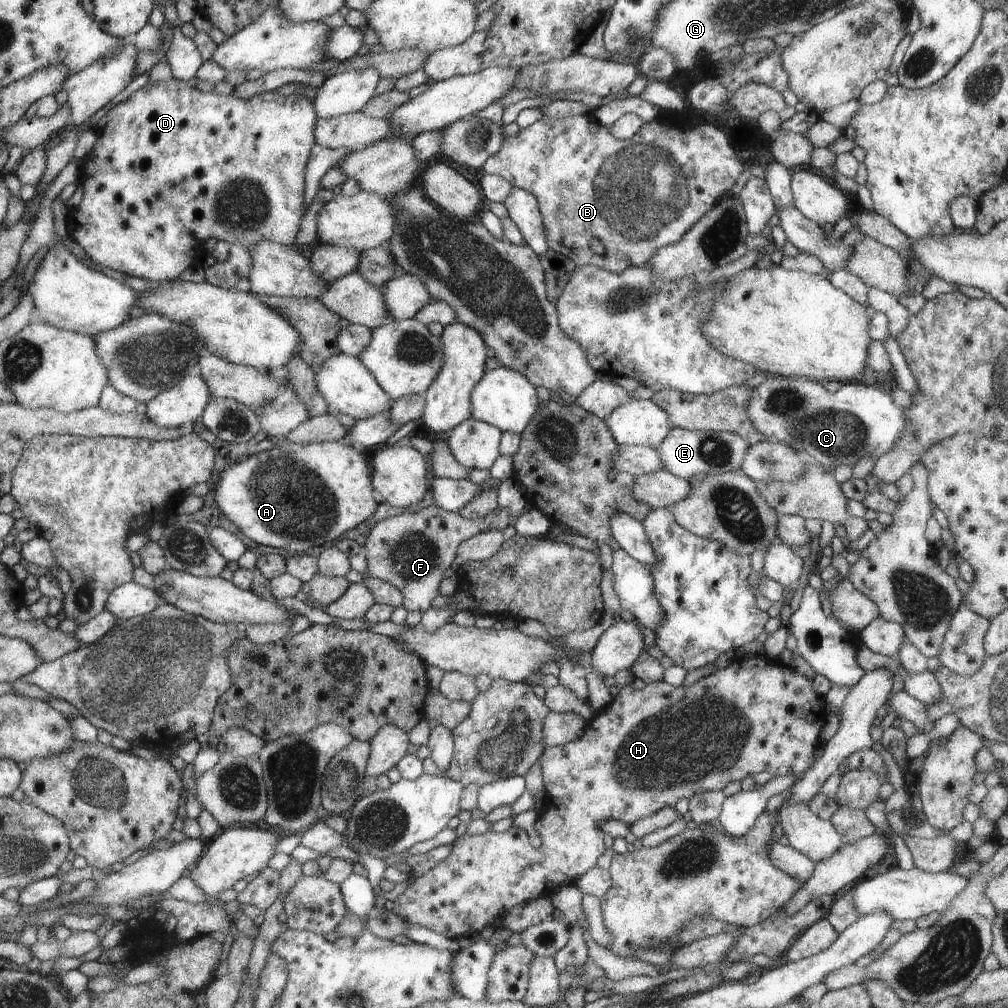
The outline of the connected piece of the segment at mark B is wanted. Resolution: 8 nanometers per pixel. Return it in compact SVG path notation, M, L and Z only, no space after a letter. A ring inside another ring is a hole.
M587 114L568 116L568 118L550 118L550 116L542 115L542 118L538 122L534 122L534 124L531 124L527 128L520 129L518 134L506 136L501 150L485 163L483 169L485 173L500 176L500 178L508 180L513 187L527 190L536 197L540 212L542 212L542 218L544 218L544 228L546 228L546 238L548 238L550 251L563 254L566 258L573 260L578 266L584 266L584 264L590 263L592 266L596 266L596 268L605 268L608 272L622 274L622 272L628 270L628 267L636 266L638 268L638 266L648 263L649 259L661 247L677 243L682 236L688 234L694 224L704 219L713 210L718 202L718 198L728 194L728 190L734 186L736 178L740 176L742 168L744 166L738 160L734 148L730 146L726 134L719 127L712 126L712 122L707 124L702 120L695 121L689 115L689 118L682 124L680 121L675 120L674 117L666 116L663 119L645 122L642 124L642 128L634 136L627 138L627 140L616 140L610 134L609 127L598 124L598 121L595 120L592 114ZM594 238L598 242L602 242L602 248L604 248L602 254L598 254L598 252L592 250L592 240Z

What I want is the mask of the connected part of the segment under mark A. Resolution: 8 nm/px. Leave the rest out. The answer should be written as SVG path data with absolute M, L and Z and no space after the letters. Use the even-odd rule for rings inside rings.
M284 442L280 445L269 445L262 447L262 450L258 450L256 453L252 452L248 458L242 460L242 462L226 466L220 474L220 480L216 484L216 494L214 500L216 504L220 506L224 516L228 516L234 524L237 526L237 530L240 530L245 536L262 544L264 546L272 546L273 548L283 548L283 550L291 550L295 553L304 552L312 546L319 546L330 540L338 541L339 536L348 532L358 526L361 522L364 522L369 516L374 514L376 510L376 500L372 496L372 486L370 486L370 476L368 476L368 464L366 464L366 458L362 456L360 450L356 450L350 445L345 445L342 442L321 442L321 443L308 443L302 444L298 442Z

